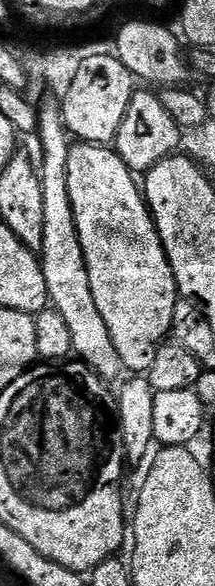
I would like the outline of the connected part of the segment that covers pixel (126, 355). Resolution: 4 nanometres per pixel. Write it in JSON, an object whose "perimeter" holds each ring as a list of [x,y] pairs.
{"perimeter":[[[73,142],[68,148],[66,171],[94,305],[110,330],[121,366],[130,373],[145,374],[172,328],[174,305],[179,299],[156,223],[135,174],[113,148]]]}

